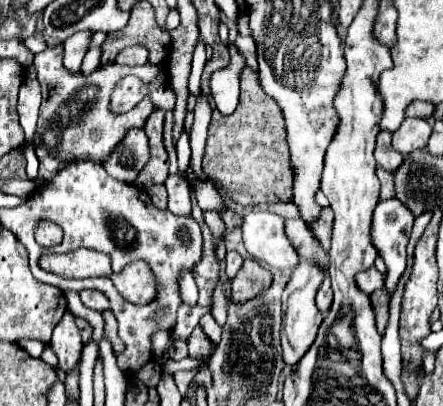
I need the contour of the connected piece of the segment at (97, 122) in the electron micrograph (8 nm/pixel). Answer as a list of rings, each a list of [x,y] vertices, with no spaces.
[[[46,46],[40,54],[34,56],[36,78],[42,88],[42,106],[38,116],[38,126],[34,134],[34,150],[40,160],[40,174],[38,184],[44,184],[62,168],[66,162],[76,158],[90,158],[96,162],[104,162],[112,148],[124,138],[130,128],[142,128],[146,118],[154,112],[150,98],[146,96],[138,106],[134,106],[126,114],[112,114],[110,112],[110,92],[116,82],[128,74],[138,76],[144,84],[152,82],[160,72],[160,66],[146,62],[144,66],[120,66],[116,62],[104,64],[90,74],[74,74],[62,66],[60,46]]]

